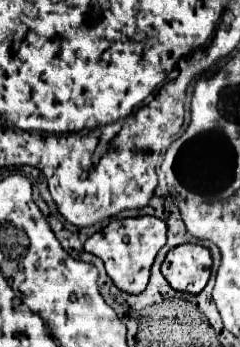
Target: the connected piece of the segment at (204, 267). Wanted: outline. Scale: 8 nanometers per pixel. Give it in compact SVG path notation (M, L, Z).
M181 244L169 250L161 264L161 272L171 288L199 294L207 286L211 264L211 254L205 246Z

